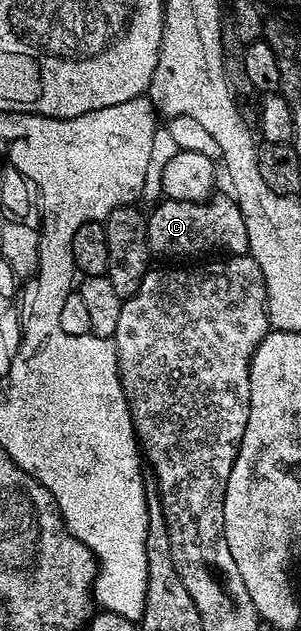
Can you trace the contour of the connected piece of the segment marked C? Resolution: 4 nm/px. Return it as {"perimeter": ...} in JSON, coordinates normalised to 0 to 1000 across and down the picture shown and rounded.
{"perimeter":[[[724,304],[671,320],[538,317],[502,333],[512,334],[495,334],[485,366],[498,395],[515,404],[645,412],[654,403],[698,403],[708,396],[754,396],[754,404],[804,406],[831,395],[824,361],[811,361],[811,342],[774,312],[751,309],[748,314]]]}

